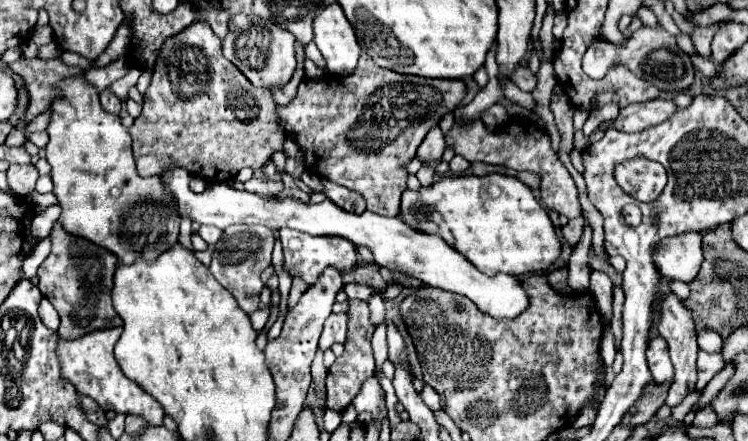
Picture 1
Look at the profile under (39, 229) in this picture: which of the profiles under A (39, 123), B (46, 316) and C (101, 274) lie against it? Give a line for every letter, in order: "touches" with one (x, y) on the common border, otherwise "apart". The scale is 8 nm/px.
A: apart
B: apart
C: touches (52, 228)

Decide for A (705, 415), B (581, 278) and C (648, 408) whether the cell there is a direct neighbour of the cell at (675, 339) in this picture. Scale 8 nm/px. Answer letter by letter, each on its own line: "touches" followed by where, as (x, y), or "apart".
A: apart
B: apart
C: touches (668, 390)

